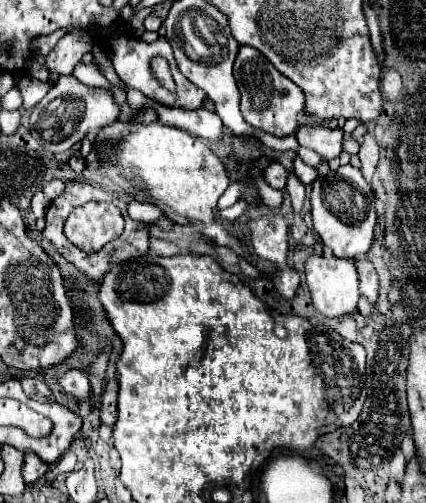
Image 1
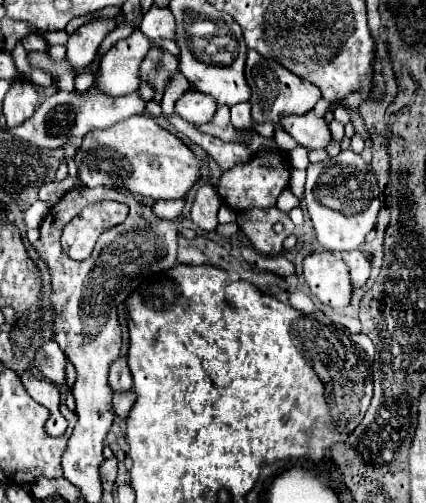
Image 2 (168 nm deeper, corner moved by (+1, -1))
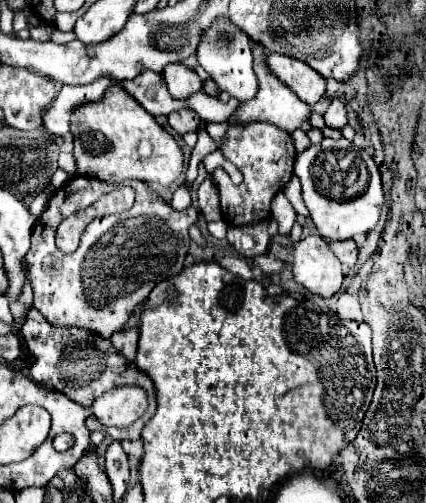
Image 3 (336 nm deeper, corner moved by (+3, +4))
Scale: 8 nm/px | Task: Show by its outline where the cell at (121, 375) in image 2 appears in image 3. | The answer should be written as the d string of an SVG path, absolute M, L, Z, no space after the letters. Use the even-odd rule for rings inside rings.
M138 326L122 328L122 330L114 332L112 342L120 354L124 354L128 360L134 360L136 350L138 350Z

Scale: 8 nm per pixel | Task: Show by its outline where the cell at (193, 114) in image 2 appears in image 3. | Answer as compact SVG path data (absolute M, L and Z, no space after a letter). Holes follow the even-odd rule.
M176 62L176 64L168 64L162 72L164 82L168 84L168 90L174 98L186 100L188 96L196 94L202 90L202 80L198 78L198 74L190 68L186 68L184 64Z

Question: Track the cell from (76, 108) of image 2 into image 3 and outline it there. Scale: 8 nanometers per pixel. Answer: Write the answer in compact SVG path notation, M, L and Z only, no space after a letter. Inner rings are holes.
M142 72L134 80L124 80L122 86L138 100L138 104L152 116L168 116L174 110L184 108L184 100L174 100L166 88L166 82L156 72Z

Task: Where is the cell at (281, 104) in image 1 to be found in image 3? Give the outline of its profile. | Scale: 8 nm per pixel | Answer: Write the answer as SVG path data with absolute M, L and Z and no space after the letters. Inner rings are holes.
M270 54L268 66L306 104L314 106L326 92L326 78L318 76L318 72L314 72L312 68L302 64L298 58Z

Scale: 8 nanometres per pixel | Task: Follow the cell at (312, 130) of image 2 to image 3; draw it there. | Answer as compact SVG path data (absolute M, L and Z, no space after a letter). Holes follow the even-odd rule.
M252 42L252 52L254 52L254 72L260 80L260 90L250 102L244 102L230 116L230 124L270 122L270 124L276 124L278 128L286 128L286 132L294 132L294 128L300 128L302 120L308 118L310 106L304 104L302 100L298 100L298 96L294 96L294 92L290 92L290 88L286 88L286 84L282 84L282 80L278 80L278 76L274 76L274 72L270 72L270 68L266 68L266 50L260 44Z

